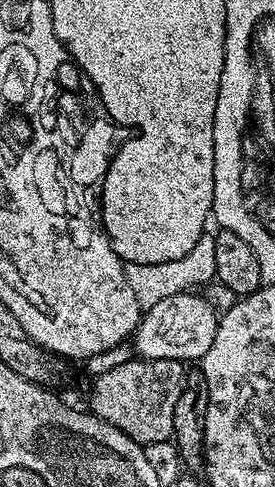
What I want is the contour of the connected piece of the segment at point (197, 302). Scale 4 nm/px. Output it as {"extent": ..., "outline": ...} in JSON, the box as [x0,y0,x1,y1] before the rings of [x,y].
{"extent":[135,290,218,362],"outline":[[[193,290],[171,294],[171,298],[163,298],[163,302],[155,302],[155,306],[144,309],[135,333],[136,355],[143,360],[199,362],[205,357],[207,350],[211,350],[211,342],[215,342],[218,319],[218,309],[204,295]]]}

